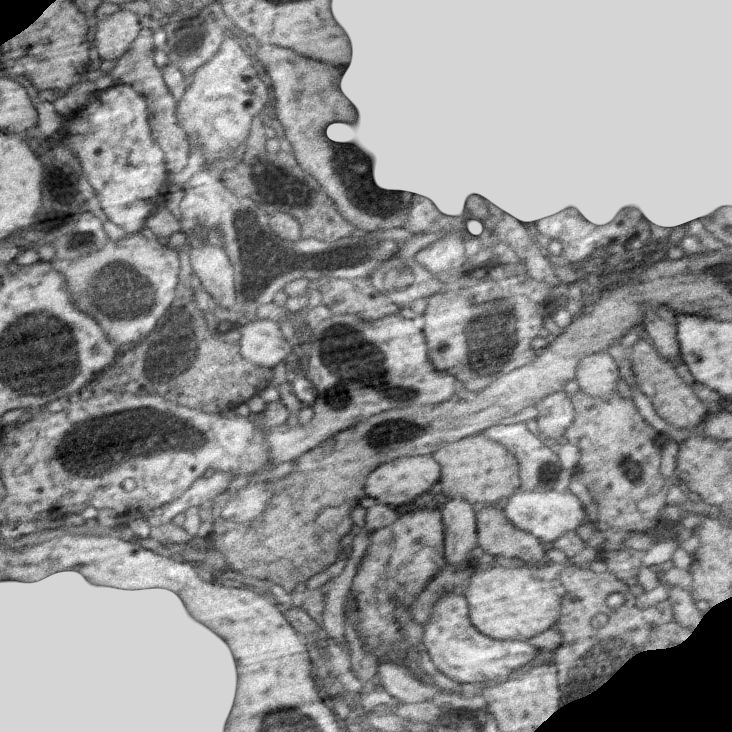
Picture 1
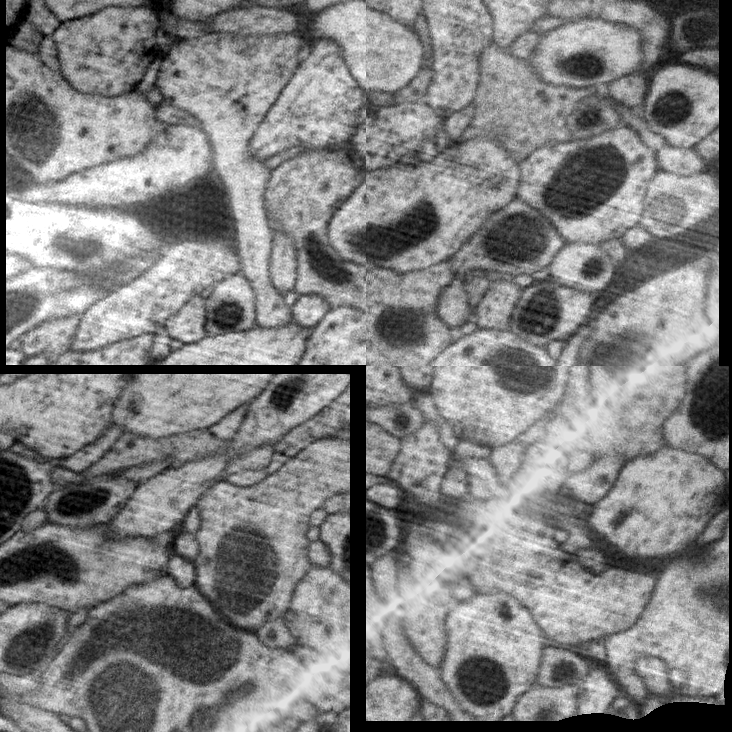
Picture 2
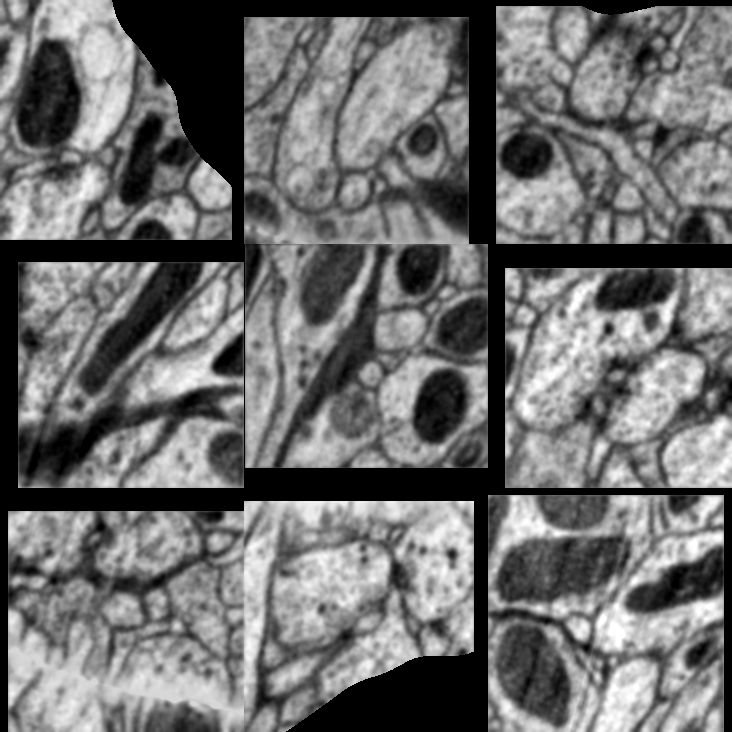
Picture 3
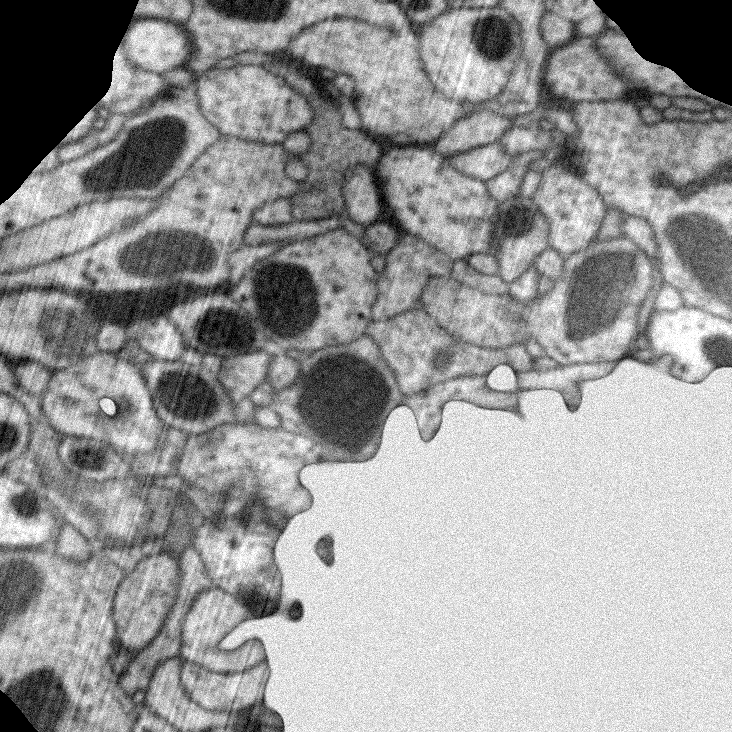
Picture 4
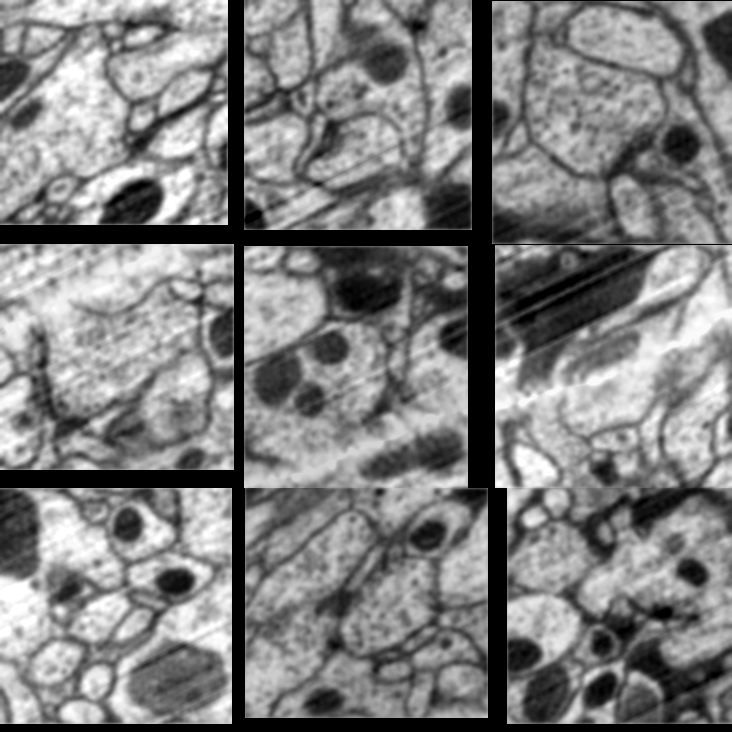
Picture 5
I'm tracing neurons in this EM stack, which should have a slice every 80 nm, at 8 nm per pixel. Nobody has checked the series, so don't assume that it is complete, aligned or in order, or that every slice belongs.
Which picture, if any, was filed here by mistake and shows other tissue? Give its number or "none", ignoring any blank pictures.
1

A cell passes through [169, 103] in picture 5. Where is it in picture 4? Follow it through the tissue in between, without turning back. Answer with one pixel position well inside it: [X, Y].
[479, 128]

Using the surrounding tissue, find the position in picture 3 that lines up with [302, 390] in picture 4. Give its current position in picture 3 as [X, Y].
[526, 272]

